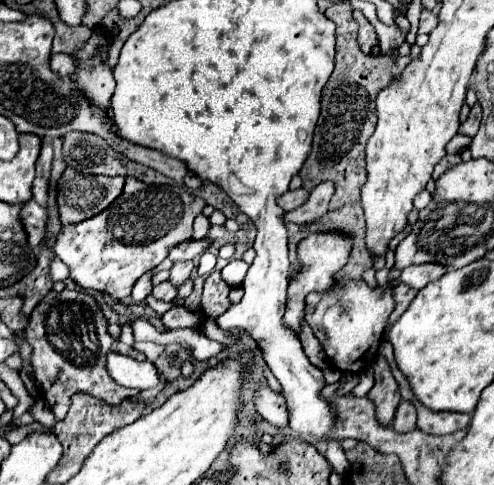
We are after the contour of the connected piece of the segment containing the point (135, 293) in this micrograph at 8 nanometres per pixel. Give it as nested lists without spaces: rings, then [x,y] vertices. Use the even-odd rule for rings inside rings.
[[[144,274],[144,276],[134,284],[132,294],[130,294],[134,302],[142,302],[142,300],[152,292],[152,282],[150,282],[150,278],[152,278],[152,274]]]

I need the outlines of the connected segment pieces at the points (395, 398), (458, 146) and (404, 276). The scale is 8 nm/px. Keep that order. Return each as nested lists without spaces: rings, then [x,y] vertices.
[[[376,356],[374,364],[374,374],[376,374],[376,384],[368,392],[368,398],[376,404],[376,418],[382,424],[390,424],[394,418],[394,412],[402,400],[398,382],[390,370],[390,364],[386,362],[384,356]]]
[[[456,134],[450,142],[448,142],[448,152],[450,154],[460,154],[464,148],[468,148],[468,144],[472,142],[470,136],[464,136],[464,134]]]
[[[418,264],[418,266],[408,266],[402,270],[400,280],[404,284],[408,284],[414,290],[422,290],[424,286],[428,286],[430,282],[436,282],[438,278],[444,276],[448,268],[442,264]]]

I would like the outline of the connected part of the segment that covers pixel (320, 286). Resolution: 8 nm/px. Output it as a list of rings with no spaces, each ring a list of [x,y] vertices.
[[[328,230],[328,232],[314,232],[308,234],[300,244],[298,244],[298,264],[300,268],[296,270],[294,278],[288,284],[288,302],[284,310],[284,324],[292,328],[296,334],[300,334],[302,322],[304,322],[304,312],[306,312],[306,296],[312,292],[328,292],[336,284],[338,272],[348,264],[352,252],[352,236],[338,232],[338,230]]]

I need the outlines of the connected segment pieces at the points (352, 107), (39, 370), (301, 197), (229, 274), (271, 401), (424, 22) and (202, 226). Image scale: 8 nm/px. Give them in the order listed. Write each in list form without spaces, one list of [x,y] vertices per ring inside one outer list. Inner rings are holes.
[[[348,2],[334,4],[324,14],[336,24],[336,66],[322,92],[322,110],[314,132],[314,146],[300,170],[300,176],[306,190],[316,188],[324,180],[332,180],[336,184],[336,192],[330,200],[330,210],[338,210],[344,204],[360,202],[360,190],[366,180],[364,146],[376,124],[374,100],[378,92],[392,82],[394,74],[408,64],[410,58],[364,54],[356,42],[358,24],[352,18],[352,8]]]
[[[50,292],[34,308],[28,328],[24,330],[24,340],[32,346],[30,364],[34,378],[40,382],[42,394],[46,394],[46,402],[58,420],[66,416],[70,396],[80,390],[102,398],[108,404],[120,404],[138,394],[138,390],[124,388],[110,380],[106,358],[110,352],[118,350],[118,342],[110,338],[98,302],[86,292]]]
[[[298,188],[298,190],[288,190],[286,194],[282,194],[278,198],[278,204],[290,212],[290,210],[296,210],[300,204],[304,204],[304,200],[308,200],[308,192],[304,192],[304,188]]]
[[[234,258],[234,260],[230,260],[230,262],[222,268],[222,278],[224,278],[232,288],[238,288],[238,286],[242,284],[248,268],[250,268],[250,266],[248,266],[244,260]]]
[[[264,388],[264,390],[258,390],[256,396],[254,396],[254,402],[256,402],[256,410],[262,414],[262,418],[266,418],[270,424],[274,426],[280,426],[280,428],[286,428],[288,426],[288,418],[286,418],[286,406],[284,406],[284,398],[270,390],[270,388]]]
[[[422,10],[422,14],[420,14],[420,28],[418,28],[418,32],[422,34],[430,34],[434,28],[436,28],[436,24],[438,24],[438,18],[436,18],[436,14],[432,12],[432,10]]]
[[[203,214],[198,215],[193,224],[193,240],[202,240],[210,227],[209,218]]]

